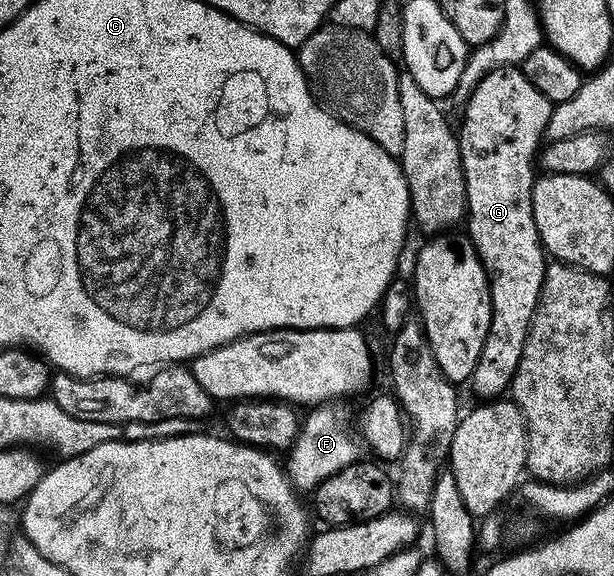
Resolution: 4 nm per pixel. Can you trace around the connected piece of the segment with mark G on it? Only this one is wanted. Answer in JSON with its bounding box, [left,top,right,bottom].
[457,67,553,399]

